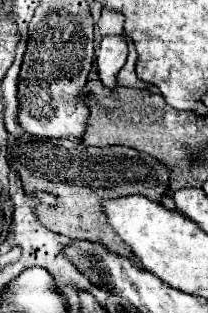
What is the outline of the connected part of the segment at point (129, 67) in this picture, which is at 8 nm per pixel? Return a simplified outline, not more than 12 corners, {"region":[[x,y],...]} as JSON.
{"region":[[125,32],[130,47],[127,63],[117,75],[119,87],[145,89],[145,83],[137,79],[135,65],[138,56],[130,37]]}

